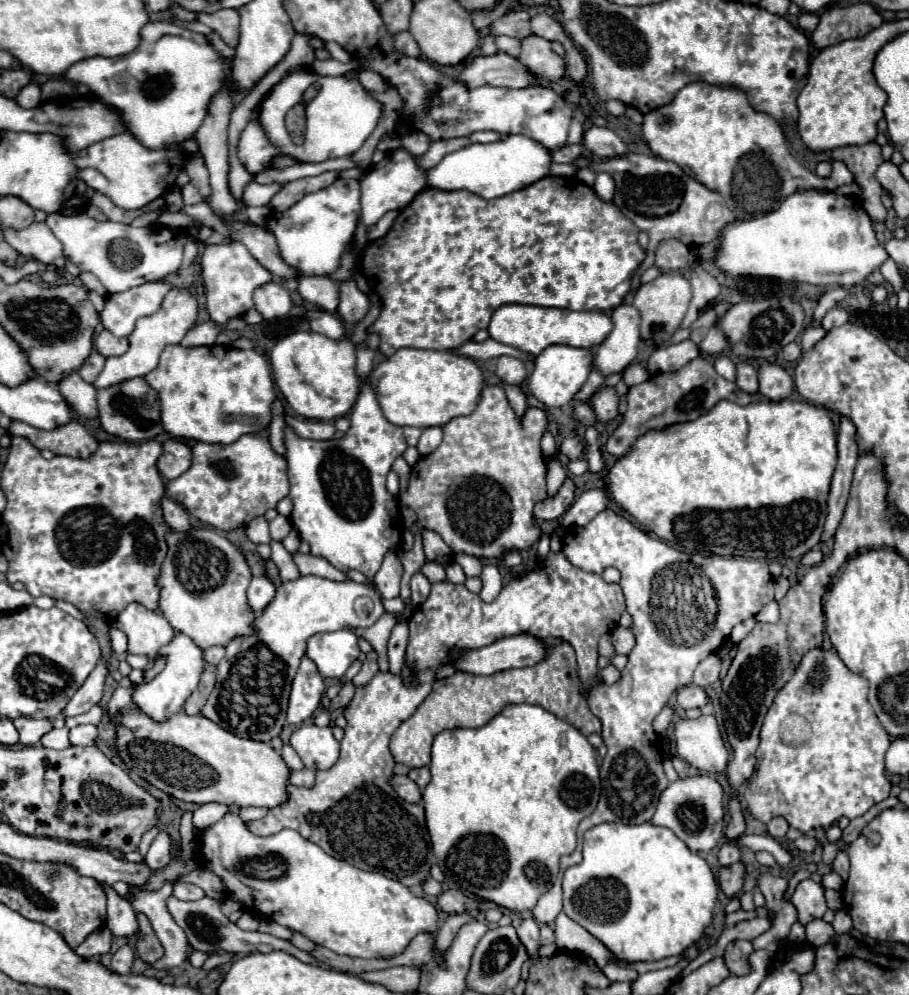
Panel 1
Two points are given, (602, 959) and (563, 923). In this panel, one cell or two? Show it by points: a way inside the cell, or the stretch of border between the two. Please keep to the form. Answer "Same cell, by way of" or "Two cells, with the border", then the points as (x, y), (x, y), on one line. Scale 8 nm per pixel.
Same cell, by way of (583, 941)

